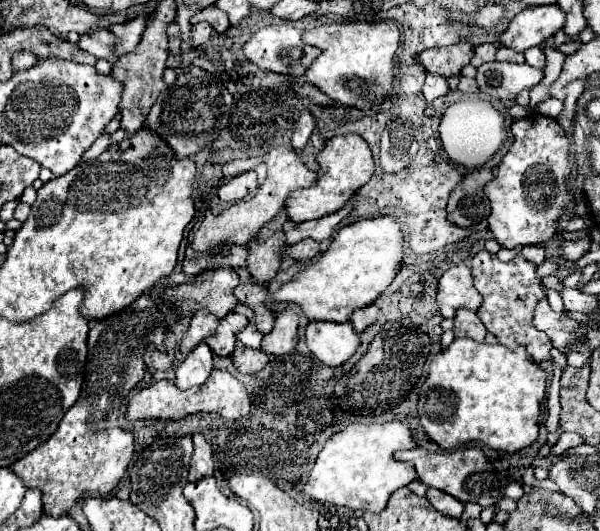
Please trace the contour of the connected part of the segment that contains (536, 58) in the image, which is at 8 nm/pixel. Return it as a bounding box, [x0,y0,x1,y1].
[526,47,544,69]

